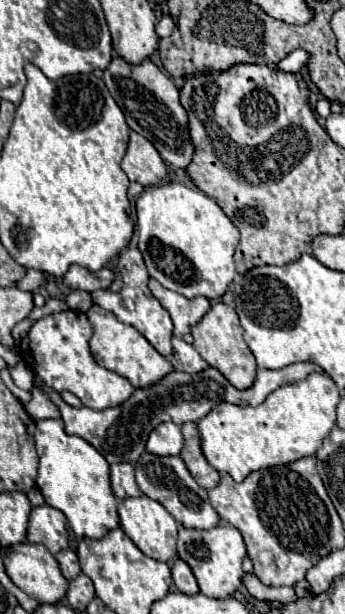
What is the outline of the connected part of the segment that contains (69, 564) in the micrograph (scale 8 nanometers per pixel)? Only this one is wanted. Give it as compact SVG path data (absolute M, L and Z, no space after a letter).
M63 549L61 553L55 555L59 567L61 567L61 573L65 575L67 581L73 581L79 573L81 573L81 567L79 567L79 559L77 559L77 553L71 551L71 549Z

